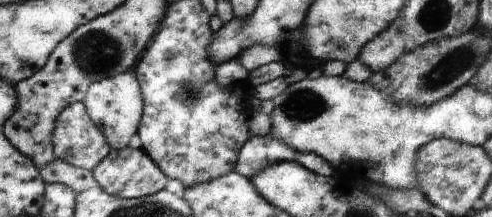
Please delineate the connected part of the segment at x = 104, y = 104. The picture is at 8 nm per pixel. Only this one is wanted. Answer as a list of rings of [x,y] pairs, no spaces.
[[[133,70],[91,84],[87,88],[87,96],[82,102],[86,105],[98,128],[105,134],[111,150],[129,147],[130,138],[138,134],[146,108],[146,102],[142,96],[141,82]]]

